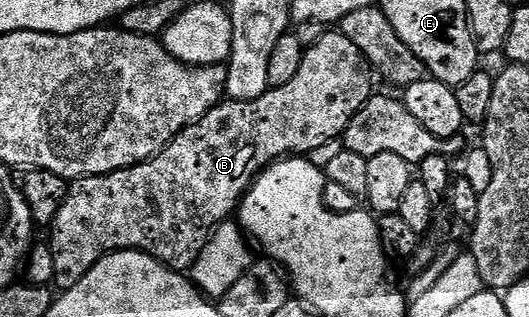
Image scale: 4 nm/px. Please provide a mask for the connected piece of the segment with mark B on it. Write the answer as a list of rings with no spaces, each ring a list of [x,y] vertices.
[[[327,30],[326,34],[320,37],[320,41],[316,41],[312,46],[306,48],[304,61],[300,61],[300,73],[296,73],[296,77],[292,77],[292,81],[288,81],[288,85],[270,87],[260,97],[248,101],[227,98],[225,101],[217,103],[208,114],[200,117],[197,123],[188,125],[180,132],[154,159],[138,163],[134,167],[125,167],[122,171],[113,171],[107,175],[88,175],[85,179],[73,180],[69,184],[64,205],[60,205],[60,213],[56,213],[54,222],[48,231],[48,234],[50,234],[48,242],[52,253],[52,261],[54,262],[53,286],[58,289],[75,287],[102,260],[102,256],[110,254],[111,251],[144,251],[152,258],[159,259],[160,262],[174,268],[176,271],[189,272],[195,261],[200,257],[204,245],[210,240],[210,232],[215,227],[227,222],[237,212],[247,191],[266,168],[287,157],[309,156],[310,152],[320,149],[320,145],[325,145],[327,141],[342,139],[345,136],[350,119],[356,117],[356,113],[360,113],[363,105],[370,100],[372,94],[370,75],[372,76],[372,68],[360,53],[360,49],[356,49],[356,45],[352,45],[352,41],[348,41],[348,37],[344,37],[341,30]]]

